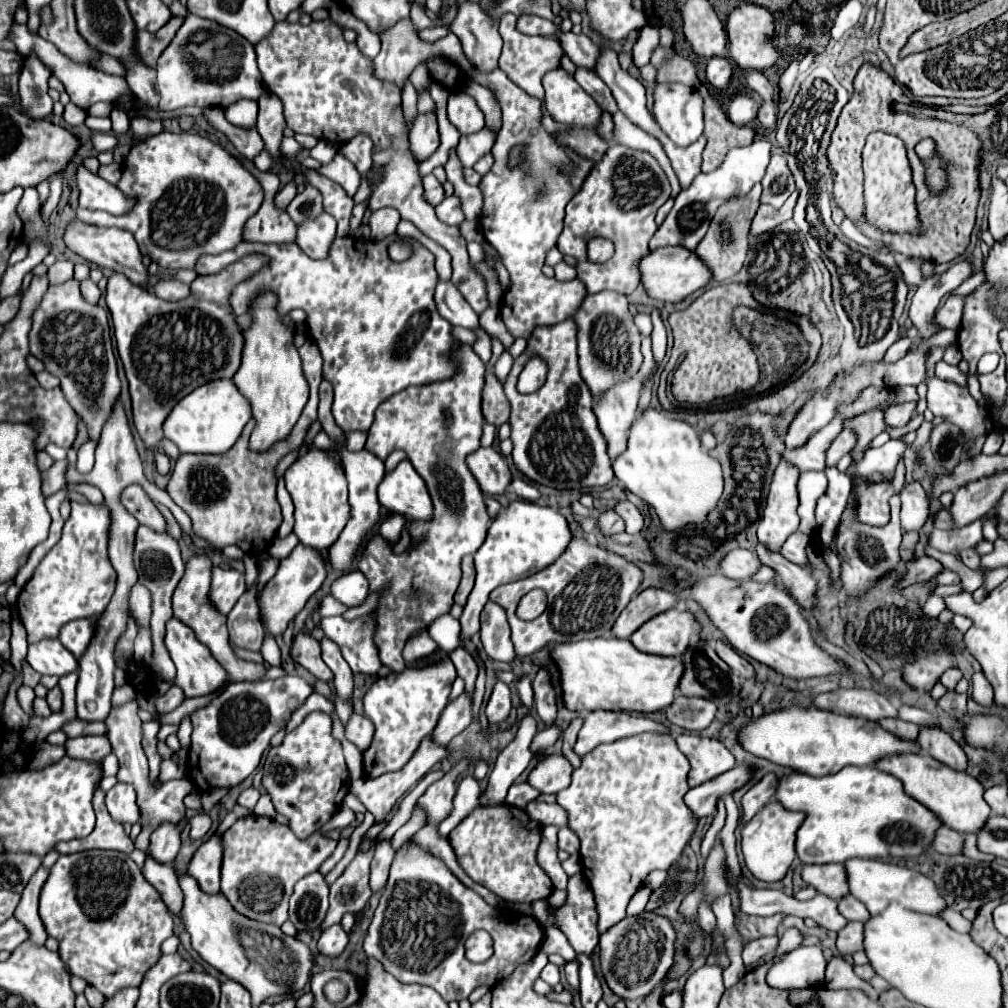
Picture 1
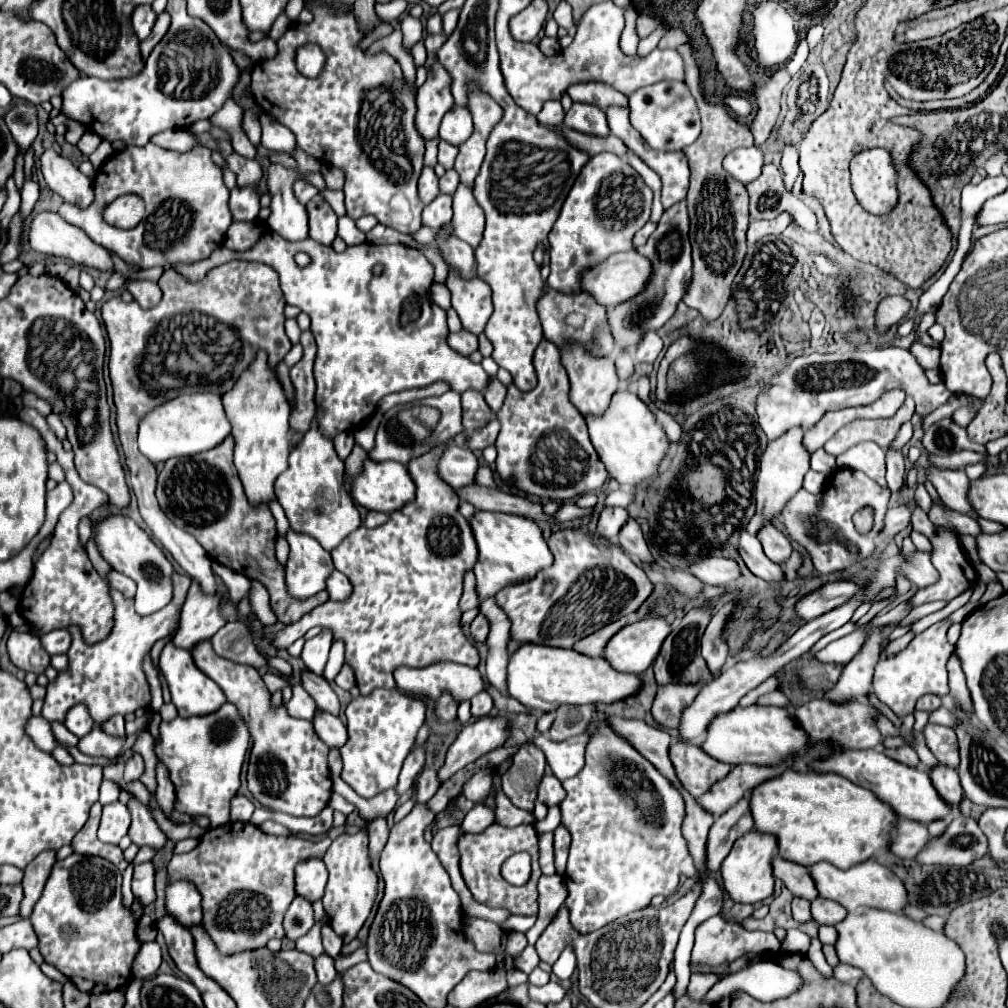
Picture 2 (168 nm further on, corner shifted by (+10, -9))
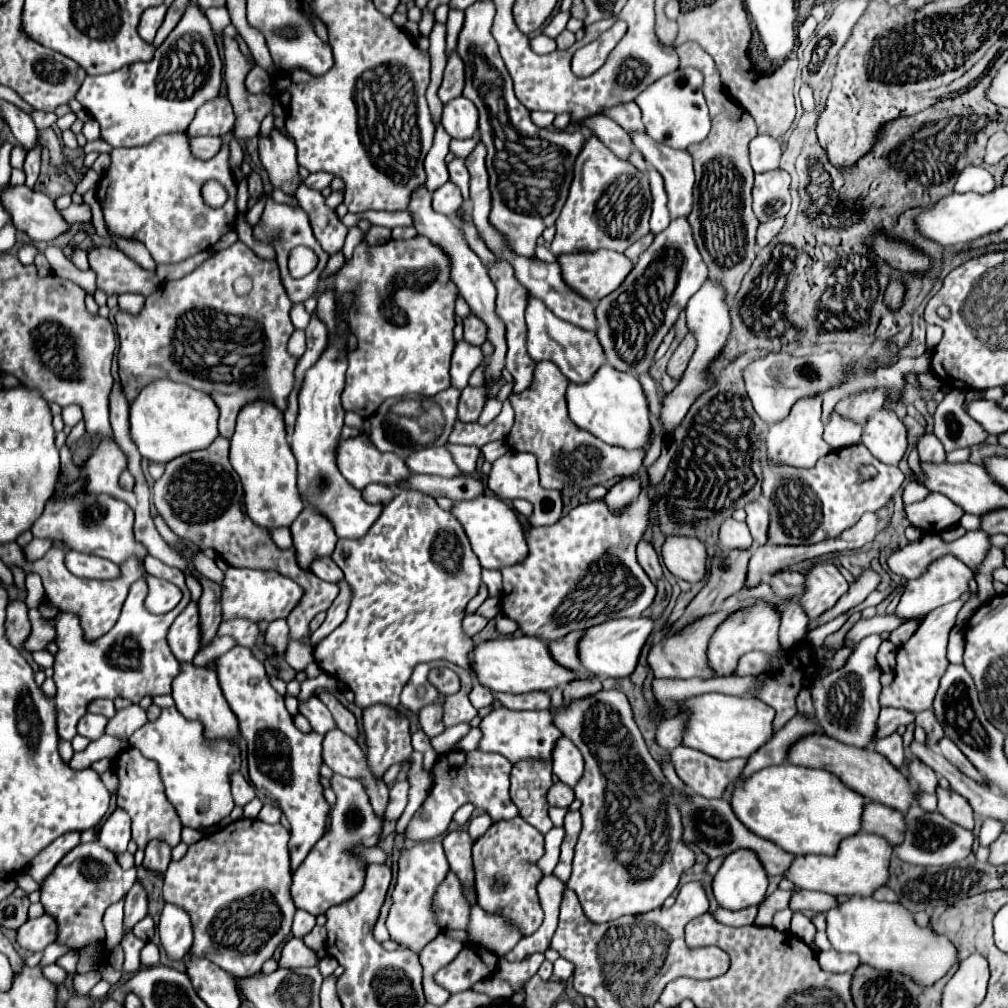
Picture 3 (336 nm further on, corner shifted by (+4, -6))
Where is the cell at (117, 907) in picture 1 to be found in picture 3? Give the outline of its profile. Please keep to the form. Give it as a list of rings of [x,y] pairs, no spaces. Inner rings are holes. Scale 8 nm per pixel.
[[[81,843],[57,863],[57,867],[41,885],[41,903],[45,907],[45,913],[57,919],[57,943],[81,951],[81,947],[99,945],[105,941],[101,919],[109,905],[117,903],[117,899],[123,899],[121,875],[123,869],[117,863],[115,855],[99,843]]]

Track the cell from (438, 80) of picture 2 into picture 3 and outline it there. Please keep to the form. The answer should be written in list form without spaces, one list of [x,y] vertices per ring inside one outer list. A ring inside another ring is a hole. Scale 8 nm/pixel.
[[[453,53],[447,61],[447,67],[445,67],[445,75],[443,75],[443,83],[439,87],[439,99],[443,103],[455,99],[461,95],[463,91],[463,85],[465,85],[465,71],[463,71],[463,61],[457,53]]]

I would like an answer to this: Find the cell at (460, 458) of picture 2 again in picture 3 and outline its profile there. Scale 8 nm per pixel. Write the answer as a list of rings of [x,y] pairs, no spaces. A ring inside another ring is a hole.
[[[423,447],[403,457],[403,461],[413,473],[427,473],[439,477],[455,477],[461,473],[445,447]]]

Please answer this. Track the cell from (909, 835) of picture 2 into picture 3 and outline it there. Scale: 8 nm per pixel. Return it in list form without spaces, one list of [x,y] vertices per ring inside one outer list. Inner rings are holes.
[[[873,801],[865,803],[863,815],[861,815],[861,831],[885,835],[889,843],[893,845],[901,841],[903,829],[905,829],[905,819],[899,811],[889,809],[881,803],[873,803]]]

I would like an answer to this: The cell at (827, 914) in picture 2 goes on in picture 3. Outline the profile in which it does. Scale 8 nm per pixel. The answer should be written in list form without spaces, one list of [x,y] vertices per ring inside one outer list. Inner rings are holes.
[[[797,891],[789,899],[789,909],[791,911],[809,911],[809,913],[825,913],[829,907],[835,907],[837,901],[835,897],[821,893],[821,891]]]

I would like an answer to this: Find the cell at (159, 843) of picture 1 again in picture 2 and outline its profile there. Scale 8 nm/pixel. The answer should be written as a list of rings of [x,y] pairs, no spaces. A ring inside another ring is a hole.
[[[143,862],[143,864],[135,866],[133,894],[143,904],[151,904],[155,900],[155,866],[153,866],[153,862]]]

